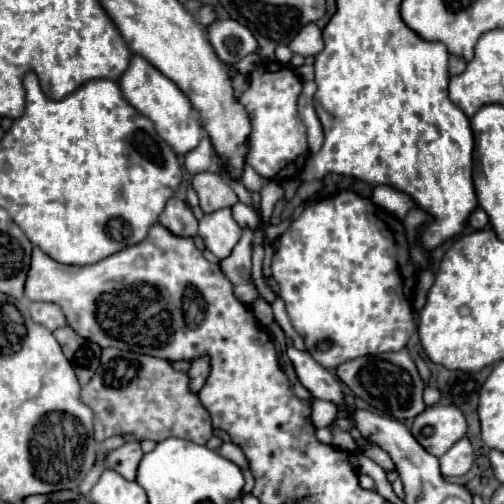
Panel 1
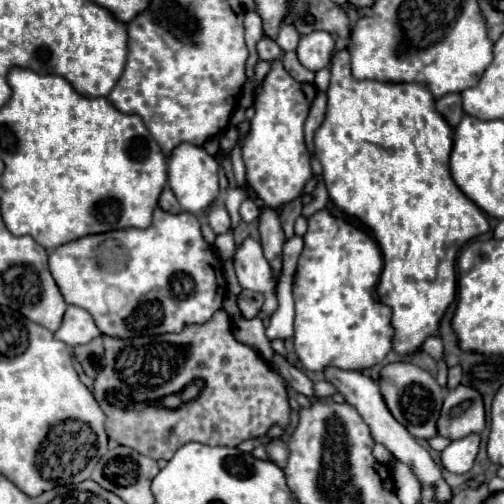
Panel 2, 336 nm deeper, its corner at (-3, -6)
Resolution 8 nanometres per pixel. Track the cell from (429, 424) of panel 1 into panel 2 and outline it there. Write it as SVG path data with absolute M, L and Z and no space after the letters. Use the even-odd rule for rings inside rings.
M458 385L456 389L450 389L438 419L438 433L454 441L470 433L482 433L484 427L486 413L482 395L470 385Z

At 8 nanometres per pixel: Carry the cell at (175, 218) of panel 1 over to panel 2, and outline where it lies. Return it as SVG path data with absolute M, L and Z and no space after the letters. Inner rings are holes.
M164 187L160 199L158 199L158 205L164 209L164 211L170 211L170 213L180 213L180 205L172 193L170 187Z

